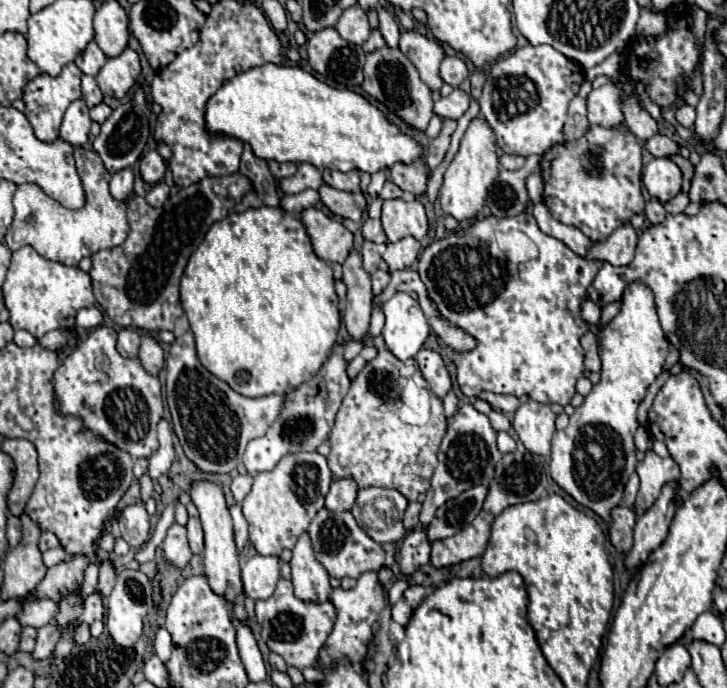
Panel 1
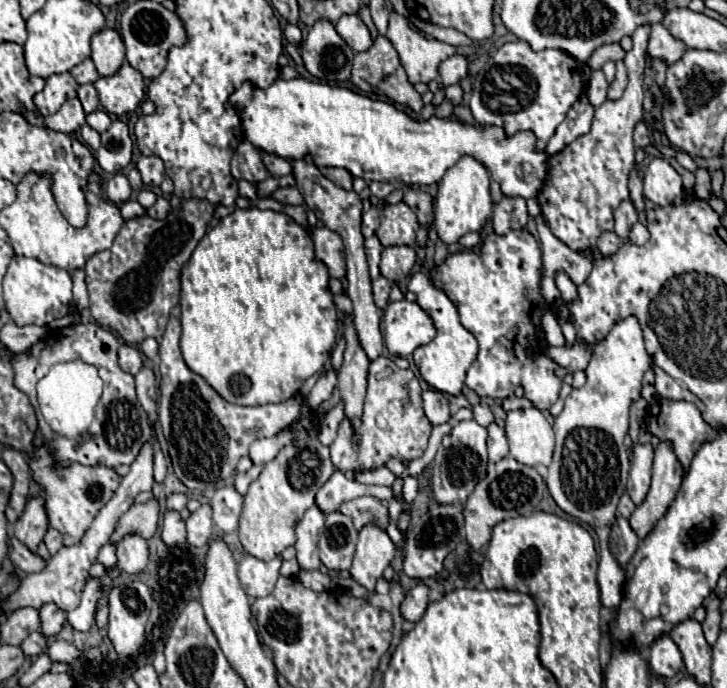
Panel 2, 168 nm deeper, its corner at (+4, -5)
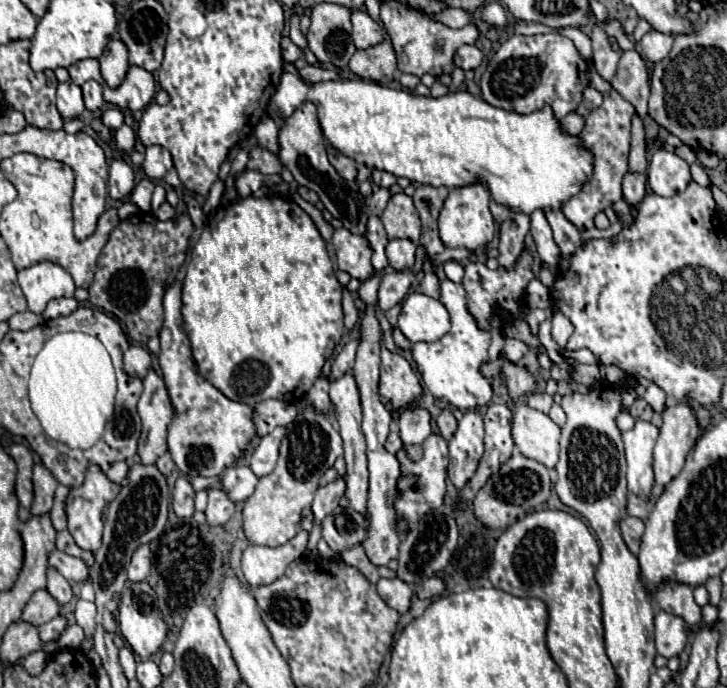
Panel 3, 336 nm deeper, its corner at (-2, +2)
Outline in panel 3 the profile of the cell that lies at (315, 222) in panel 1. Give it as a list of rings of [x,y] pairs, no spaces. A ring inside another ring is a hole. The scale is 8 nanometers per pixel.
[[[336,229],[332,245],[338,257],[338,267],[342,271],[360,281],[366,281],[374,275],[374,267],[370,263],[372,249],[364,235],[354,235],[348,229]]]

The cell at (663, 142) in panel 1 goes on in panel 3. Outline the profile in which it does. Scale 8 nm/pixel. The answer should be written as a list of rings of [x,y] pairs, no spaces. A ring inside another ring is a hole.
[[[636,49],[624,51],[618,61],[618,69],[614,79],[610,81],[612,89],[616,89],[626,101],[630,101],[640,117],[648,113],[648,71]]]

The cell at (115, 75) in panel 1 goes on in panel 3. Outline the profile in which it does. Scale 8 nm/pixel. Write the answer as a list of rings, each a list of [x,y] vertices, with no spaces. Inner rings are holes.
[[[130,67],[124,83],[118,89],[104,87],[104,99],[112,105],[118,105],[120,109],[142,111],[148,107],[148,103],[154,99],[156,83],[152,73],[140,67]]]

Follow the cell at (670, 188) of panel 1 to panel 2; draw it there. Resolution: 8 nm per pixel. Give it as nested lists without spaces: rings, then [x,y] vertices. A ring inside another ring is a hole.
[[[654,158],[644,172],[644,196],[656,206],[670,206],[682,196],[682,176],[666,158]]]

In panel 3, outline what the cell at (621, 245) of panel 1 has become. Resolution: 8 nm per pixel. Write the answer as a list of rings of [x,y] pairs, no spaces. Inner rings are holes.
[[[628,171],[622,179],[622,193],[624,193],[624,201],[636,207],[644,199],[644,193],[646,193],[646,175]]]

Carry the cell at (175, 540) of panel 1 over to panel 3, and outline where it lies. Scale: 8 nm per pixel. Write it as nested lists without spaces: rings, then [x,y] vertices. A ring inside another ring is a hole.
[[[180,475],[174,485],[172,507],[178,517],[192,517],[194,513],[194,489],[186,475]]]

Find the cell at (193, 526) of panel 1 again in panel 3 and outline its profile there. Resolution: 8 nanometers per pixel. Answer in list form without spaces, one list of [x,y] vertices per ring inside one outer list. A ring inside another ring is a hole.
[[[208,489],[206,519],[210,525],[226,523],[234,515],[234,511],[236,511],[236,503],[230,501],[222,489]]]

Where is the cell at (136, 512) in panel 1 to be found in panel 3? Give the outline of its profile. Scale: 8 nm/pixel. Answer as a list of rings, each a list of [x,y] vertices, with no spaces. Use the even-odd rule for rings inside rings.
[[[142,545],[140,549],[136,549],[136,553],[132,555],[132,563],[128,567],[128,579],[132,583],[144,581],[150,573],[150,563],[152,563],[152,553],[148,549],[148,545]]]

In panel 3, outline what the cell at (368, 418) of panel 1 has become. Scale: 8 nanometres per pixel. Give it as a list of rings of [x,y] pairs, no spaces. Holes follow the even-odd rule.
[[[384,345],[380,351],[382,363],[380,363],[380,397],[382,403],[394,411],[404,405],[412,405],[420,399],[422,387],[412,371],[410,363],[398,355],[390,353]]]

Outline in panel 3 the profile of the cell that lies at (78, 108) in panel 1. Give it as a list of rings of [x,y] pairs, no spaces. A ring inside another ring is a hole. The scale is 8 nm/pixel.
[[[58,83],[56,91],[56,107],[62,115],[62,119],[74,119],[80,117],[84,111],[84,99],[82,99],[82,89],[74,83]]]

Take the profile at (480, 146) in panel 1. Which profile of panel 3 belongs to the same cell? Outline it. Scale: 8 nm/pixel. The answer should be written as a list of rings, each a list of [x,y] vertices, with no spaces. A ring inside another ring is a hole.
[[[468,185],[464,189],[452,189],[442,211],[438,217],[438,227],[440,227],[440,239],[444,247],[460,247],[460,249],[470,249],[470,253],[478,255],[480,251],[486,249],[486,245],[494,237],[494,219],[490,215],[490,197],[488,189],[484,185]]]

